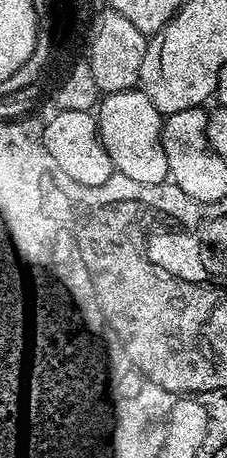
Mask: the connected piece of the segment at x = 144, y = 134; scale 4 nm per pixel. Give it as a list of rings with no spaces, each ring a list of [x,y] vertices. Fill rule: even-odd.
[[[141,88],[104,94],[96,106],[95,116],[97,134],[101,136],[107,155],[111,155],[111,163],[116,172],[127,175],[127,179],[135,179],[138,183],[166,184],[169,168],[161,142],[163,115],[155,103],[147,99]]]

